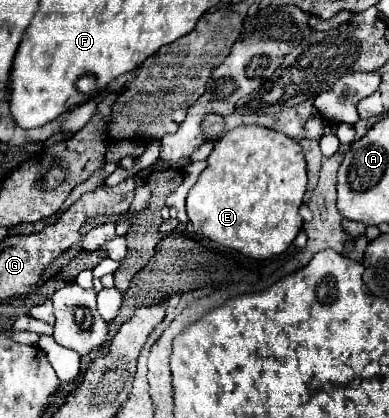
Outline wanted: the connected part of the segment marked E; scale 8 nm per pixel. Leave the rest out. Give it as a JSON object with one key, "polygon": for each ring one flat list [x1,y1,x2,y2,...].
{"polygon":[[238,126,216,142,212,154,208,156,208,168,200,174,198,182,188,192,186,212,194,232,248,258,266,260,282,254,300,232,302,218,298,210,304,202,306,184,308,178,304,152,296,140,262,126]]}

